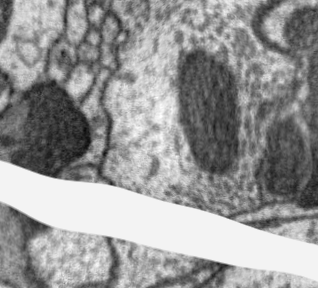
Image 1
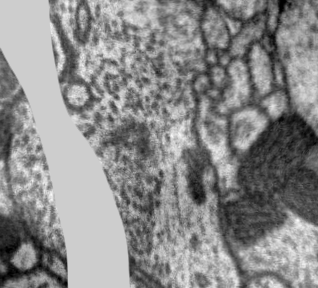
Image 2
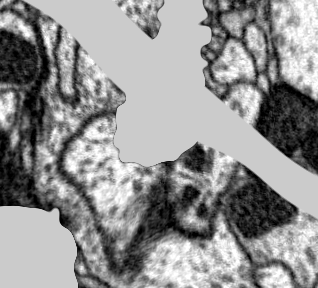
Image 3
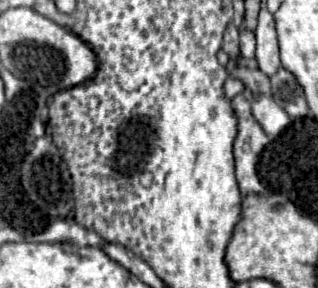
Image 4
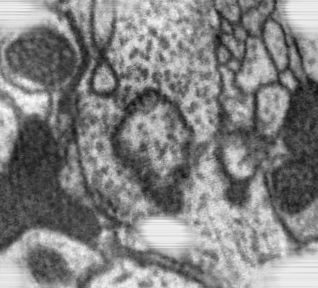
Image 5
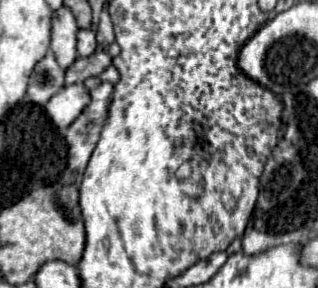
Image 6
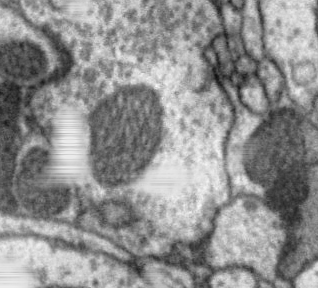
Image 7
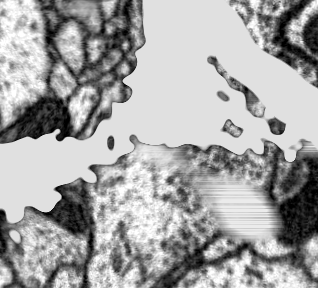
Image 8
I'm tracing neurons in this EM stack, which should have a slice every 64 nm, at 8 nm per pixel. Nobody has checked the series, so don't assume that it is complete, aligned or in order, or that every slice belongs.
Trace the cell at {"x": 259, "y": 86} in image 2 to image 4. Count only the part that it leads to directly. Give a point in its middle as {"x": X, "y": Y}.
{"x": 266, "y": 34}

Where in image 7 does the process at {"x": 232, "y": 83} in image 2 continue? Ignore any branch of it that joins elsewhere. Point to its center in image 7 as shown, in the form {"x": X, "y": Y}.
{"x": 232, "y": 17}

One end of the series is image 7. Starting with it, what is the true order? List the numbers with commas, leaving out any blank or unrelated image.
7, 1, 4, 6, 8, 2, 5, 3

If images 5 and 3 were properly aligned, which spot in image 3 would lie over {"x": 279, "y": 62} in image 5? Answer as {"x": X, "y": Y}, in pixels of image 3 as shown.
{"x": 257, "y": 59}

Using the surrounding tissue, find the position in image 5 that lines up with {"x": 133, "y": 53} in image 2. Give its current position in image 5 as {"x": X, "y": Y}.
{"x": 161, "y": 35}

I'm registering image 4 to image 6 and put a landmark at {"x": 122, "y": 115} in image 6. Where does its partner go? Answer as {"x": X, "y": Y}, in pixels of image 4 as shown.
{"x": 212, "y": 126}

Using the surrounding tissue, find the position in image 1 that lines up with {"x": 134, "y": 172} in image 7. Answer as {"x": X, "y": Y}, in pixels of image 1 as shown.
{"x": 199, "y": 159}

